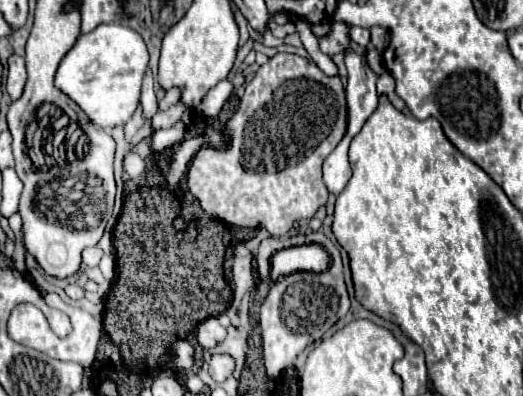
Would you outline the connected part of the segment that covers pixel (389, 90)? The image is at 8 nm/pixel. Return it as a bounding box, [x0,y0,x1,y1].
[376,70,406,110]

